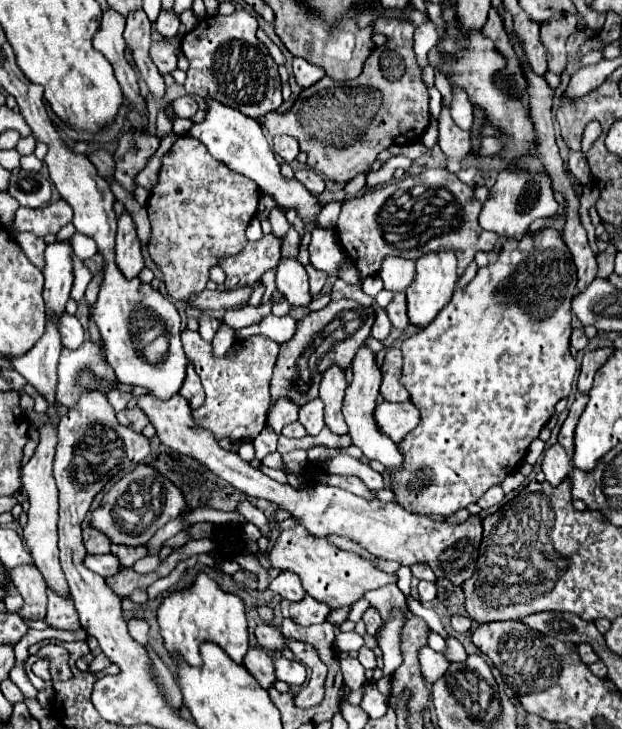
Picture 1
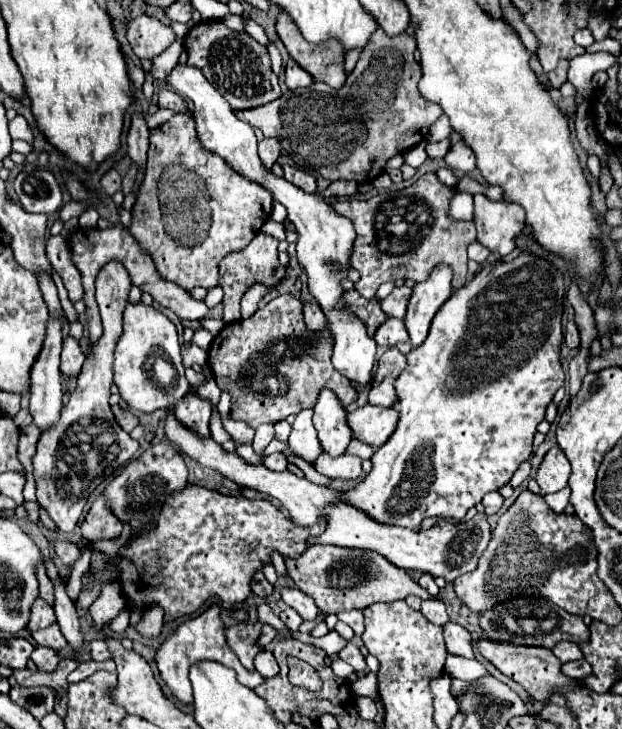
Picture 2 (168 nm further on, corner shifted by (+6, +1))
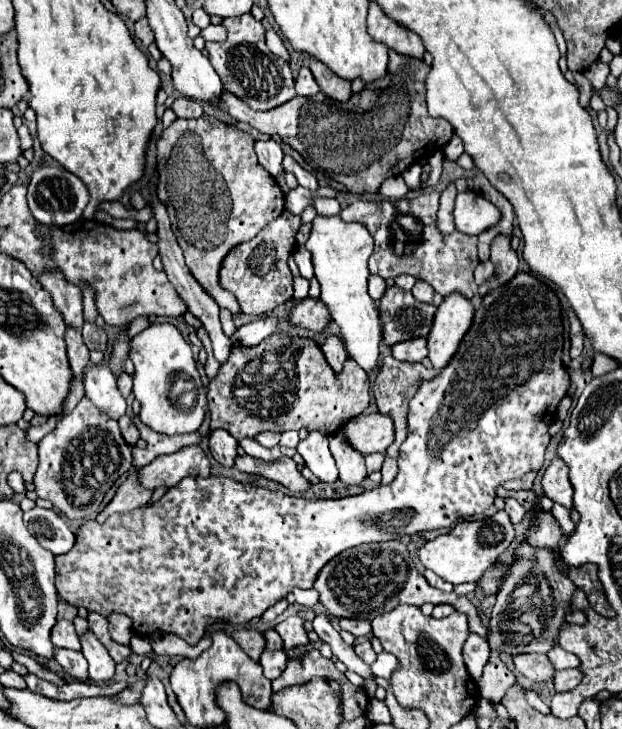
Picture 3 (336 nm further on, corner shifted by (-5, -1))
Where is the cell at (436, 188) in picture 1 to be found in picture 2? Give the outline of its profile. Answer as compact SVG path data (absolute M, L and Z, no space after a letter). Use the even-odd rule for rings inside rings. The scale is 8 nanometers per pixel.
M426 172L422 178L418 178L408 188L402 188L402 190L390 188L390 190L378 192L376 196L368 200L338 200L334 204L334 210L350 218L356 230L356 242L352 246L350 264L352 268L360 272L360 280L354 282L354 288L360 296L372 298L378 286L388 280L394 280L396 284L400 284L402 280L422 282L428 278L430 268L438 262L446 262L452 266L454 270L452 286L454 288L464 286L464 282L467 282L467 248L470 242L476 242L476 228L474 228L474 222L452 222L452 218L448 218L448 206L450 206L452 194L456 194L454 188L444 186L434 172Z

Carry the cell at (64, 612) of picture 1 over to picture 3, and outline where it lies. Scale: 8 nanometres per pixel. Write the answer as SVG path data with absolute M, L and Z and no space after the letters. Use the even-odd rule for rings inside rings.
M57 648L55 650L55 660L63 666L63 670L71 678L81 680L81 682L85 682L89 678L89 674L87 674L87 660L85 660L85 656L81 652L71 652L71 650Z

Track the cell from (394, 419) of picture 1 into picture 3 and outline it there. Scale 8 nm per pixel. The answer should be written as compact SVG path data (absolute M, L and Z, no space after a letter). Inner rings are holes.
M359 414L343 426L347 442L363 456L387 452L393 444L393 420L385 414Z

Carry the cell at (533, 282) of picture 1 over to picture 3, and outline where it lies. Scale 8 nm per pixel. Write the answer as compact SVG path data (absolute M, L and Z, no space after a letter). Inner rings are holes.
M519 272L507 286L499 286L495 290L491 290L485 298L481 308L475 312L475 320L471 330L467 332L467 336L463 338L457 354L453 356L453 360L449 362L449 366L445 370L439 372L439 376L435 376L429 382L423 382L419 392L413 396L411 404L409 404L409 434L407 440L401 444L401 454L399 454L399 474L395 478L393 484L387 486L379 486L373 490L365 490L363 494L357 496L347 496L347 498L337 498L337 500L317 500L317 498L299 498L299 496L289 496L285 492L271 492L267 488L255 486L255 484L241 484L233 478L223 478L223 476L209 476L209 478L183 478L179 486L173 486L167 490L167 494L163 494L157 502L151 504L143 504L141 508L137 508L135 512L129 514L113 514L109 516L103 524L99 524L97 520L87 520L79 526L77 536L75 536L75 546L71 548L71 552L67 554L59 554L55 556L55 588L57 588L57 596L69 604L69 606L83 606L89 612L97 612L101 616L109 616L111 612L119 612L131 618L133 622L133 632L141 636L151 636L157 632L161 634L175 634L179 638L183 638L185 642L189 642L191 646L195 646L207 626L225 620L231 624L247 624L251 618L261 618L263 612L267 608L271 608L277 600L287 598L287 594L299 586L299 588L313 588L315 576L319 574L319 570L335 556L339 556L339 552L347 550L347 548L355 548L359 544L367 544L367 542L385 542L385 540L397 540L403 536L413 536L421 530L435 530L435 528L449 528L459 520L465 520L469 516L481 514L485 512L493 500L495 500L495 490L501 482L511 480L511 478L521 478L527 472L537 472L543 466L543 458L545 458L545 448L549 444L549 424L555 420L555 410L559 406L559 402L567 396L569 390L569 374L563 368L561 362L561 354L563 354L563 322L561 322L561 304L557 294L547 288L541 280L537 280L531 274Z

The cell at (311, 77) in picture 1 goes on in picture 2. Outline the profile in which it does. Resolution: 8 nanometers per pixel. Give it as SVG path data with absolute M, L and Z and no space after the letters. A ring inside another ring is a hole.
M290 58L288 64L286 64L286 86L288 86L290 90L294 90L294 88L310 86L312 82L314 82L314 78L312 78L308 72L304 72L304 70Z

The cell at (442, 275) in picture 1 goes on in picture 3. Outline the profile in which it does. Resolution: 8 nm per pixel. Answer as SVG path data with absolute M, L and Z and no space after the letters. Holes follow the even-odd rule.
M449 294L443 304L437 306L435 322L427 338L429 360L437 372L451 362L451 356L455 356L467 328L471 328L473 316L473 304L461 294Z

